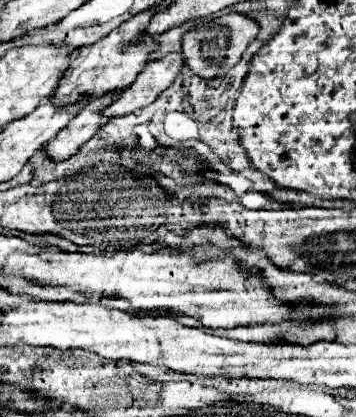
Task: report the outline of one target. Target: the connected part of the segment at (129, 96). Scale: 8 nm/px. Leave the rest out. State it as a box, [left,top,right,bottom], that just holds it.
[102,53,184,117]

